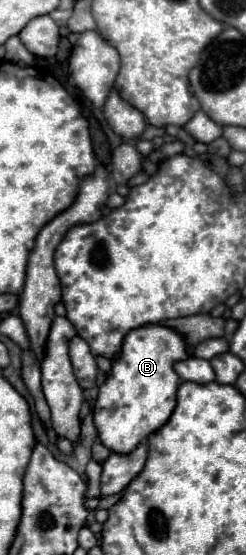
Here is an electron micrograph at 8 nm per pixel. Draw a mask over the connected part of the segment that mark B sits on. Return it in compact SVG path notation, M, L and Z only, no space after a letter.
M144 325L130 331L120 355L112 361L112 373L100 387L94 405L94 423L102 443L114 453L130 453L150 433L164 427L176 407L178 377L174 363L188 359L186 339L164 325Z

